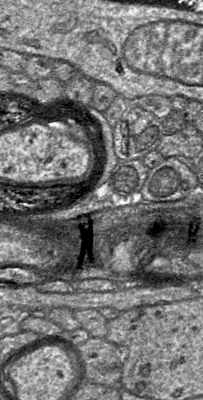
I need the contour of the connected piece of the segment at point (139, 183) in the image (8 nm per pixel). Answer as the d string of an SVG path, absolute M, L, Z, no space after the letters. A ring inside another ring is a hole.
M142 160L121 161L114 168L109 184L120 195L140 193L150 169Z

